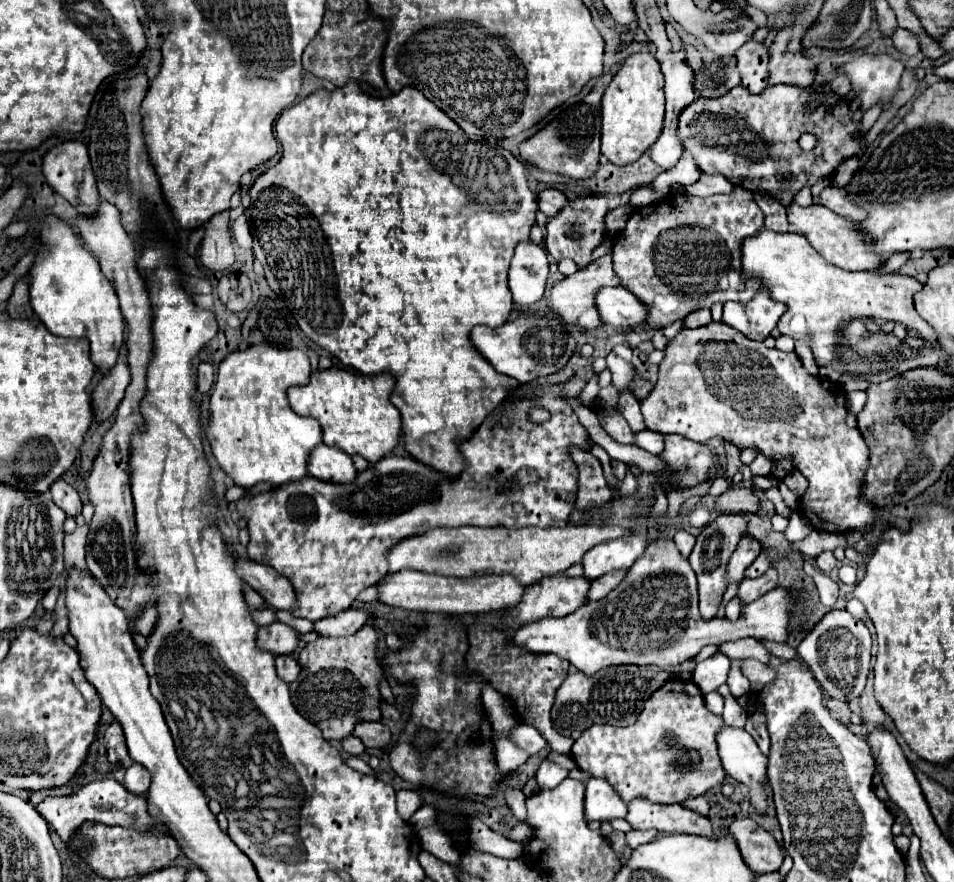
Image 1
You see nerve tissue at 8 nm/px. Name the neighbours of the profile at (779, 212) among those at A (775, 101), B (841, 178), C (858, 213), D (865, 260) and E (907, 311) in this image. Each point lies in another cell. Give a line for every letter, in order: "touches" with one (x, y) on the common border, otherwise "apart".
A: touches (763, 193)
B: apart
C: apart
D: touches (787, 219)
E: touches (777, 231)

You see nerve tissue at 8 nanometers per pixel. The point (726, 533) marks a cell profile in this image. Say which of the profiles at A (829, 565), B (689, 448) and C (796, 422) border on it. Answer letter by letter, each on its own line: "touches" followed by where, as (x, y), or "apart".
A: apart
B: apart
C: apart

